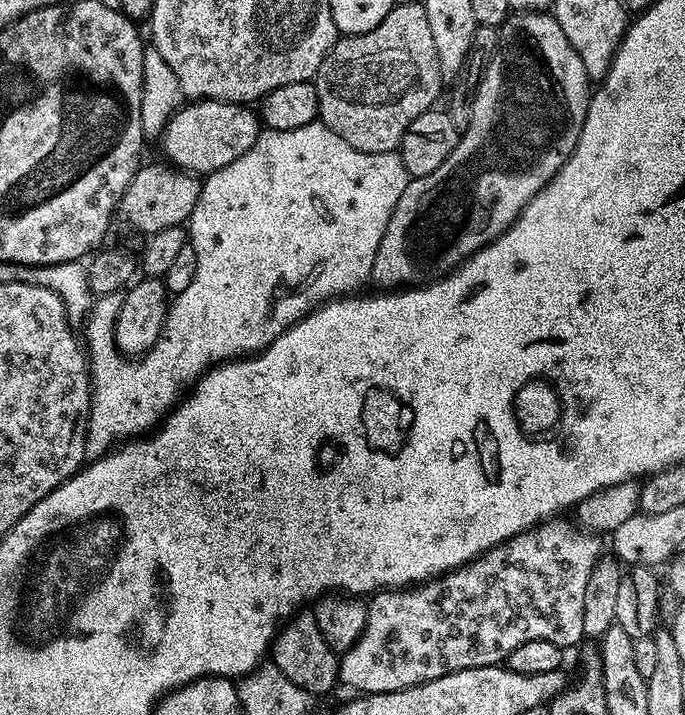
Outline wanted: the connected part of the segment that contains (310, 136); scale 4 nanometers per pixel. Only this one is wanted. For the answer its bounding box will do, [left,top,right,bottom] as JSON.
[84,122,406,457]

